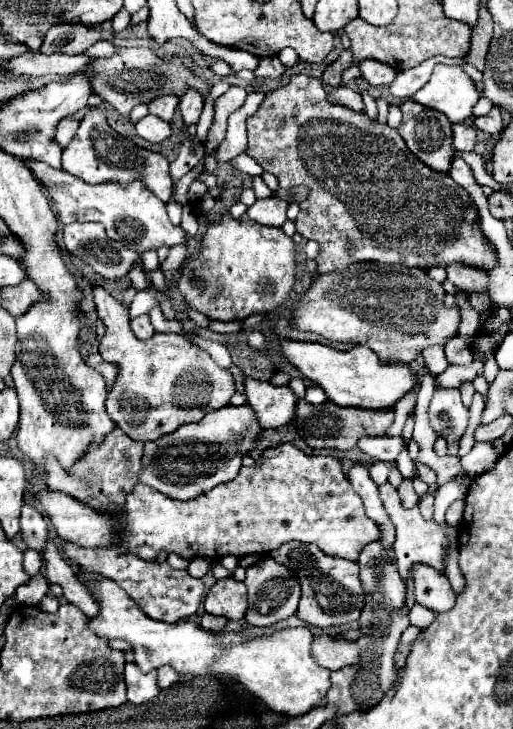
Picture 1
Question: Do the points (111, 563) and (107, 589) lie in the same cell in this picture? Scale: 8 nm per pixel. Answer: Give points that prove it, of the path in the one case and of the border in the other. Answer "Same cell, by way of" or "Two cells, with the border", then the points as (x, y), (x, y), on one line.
Two cells, with the border (76, 567), (91, 571), (91, 574), (98, 574), (113, 579), (138, 603), (148, 617), (171, 624), (181, 621)

